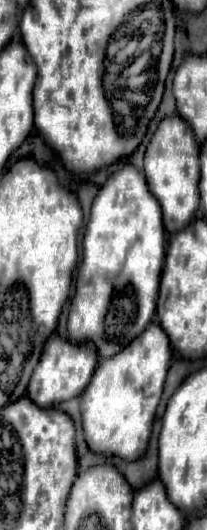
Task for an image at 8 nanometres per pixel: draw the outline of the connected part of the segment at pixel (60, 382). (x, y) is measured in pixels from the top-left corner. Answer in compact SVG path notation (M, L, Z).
M52 334L48 342L42 344L44 354L40 354L40 362L36 364L30 384L28 384L28 398L36 402L42 408L48 408L52 404L58 404L62 400L70 400L74 396L80 396L84 392L84 386L88 386L88 378L92 378L96 370L96 354L88 350L88 346L72 346L68 338L62 338L58 334Z

